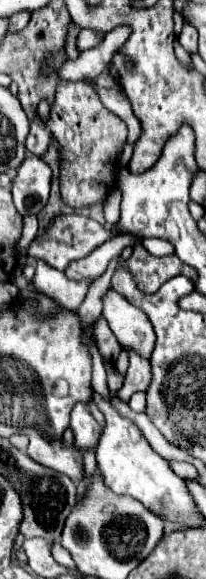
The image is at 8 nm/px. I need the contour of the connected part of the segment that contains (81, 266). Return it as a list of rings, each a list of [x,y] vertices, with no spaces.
[[[116,236],[114,240],[104,242],[104,246],[98,246],[92,254],[88,254],[88,258],[80,258],[80,262],[72,262],[72,266],[68,266],[68,270],[64,270],[64,274],[70,280],[84,280],[84,278],[96,278],[100,276],[108,262],[122,252],[124,246],[132,244],[134,238],[132,236]]]

